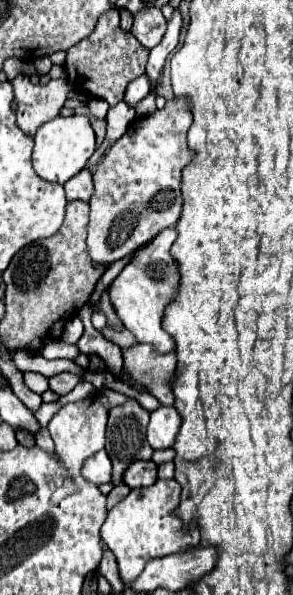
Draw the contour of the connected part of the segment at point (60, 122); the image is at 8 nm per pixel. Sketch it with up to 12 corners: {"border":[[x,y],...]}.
{"border":[[58,116],[34,136],[34,170],[64,184],[96,150],[86,116]]}

